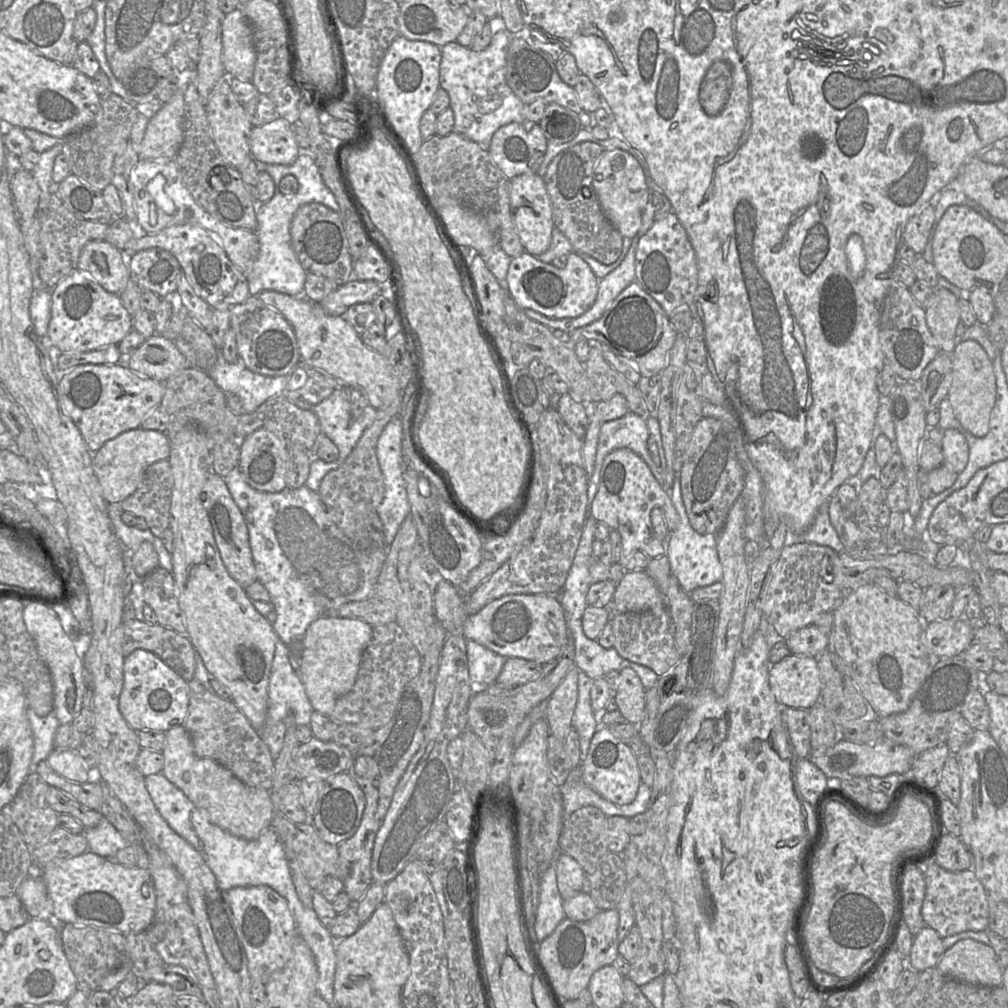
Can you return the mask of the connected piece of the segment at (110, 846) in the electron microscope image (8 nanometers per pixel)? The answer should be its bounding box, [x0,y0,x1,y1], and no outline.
[84,819,128,859]

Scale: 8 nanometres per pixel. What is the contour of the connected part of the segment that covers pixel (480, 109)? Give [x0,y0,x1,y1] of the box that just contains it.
[439,28,526,148]

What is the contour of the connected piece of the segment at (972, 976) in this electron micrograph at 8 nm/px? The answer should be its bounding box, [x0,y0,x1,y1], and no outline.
[936,939,1003,985]

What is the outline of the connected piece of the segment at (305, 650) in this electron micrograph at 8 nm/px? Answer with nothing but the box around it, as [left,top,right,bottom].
[299,616,372,717]

